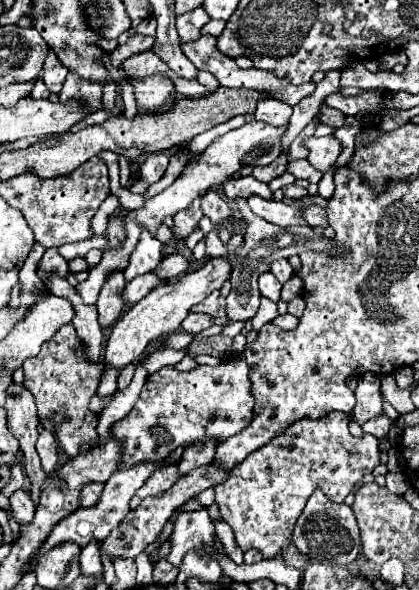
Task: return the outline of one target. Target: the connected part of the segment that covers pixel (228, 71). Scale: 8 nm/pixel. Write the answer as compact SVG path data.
M202 35L202 37L200 37L198 41L194 41L194 43L182 43L182 51L184 51L184 55L186 55L186 57L188 57L198 69L212 73L212 75L218 79L218 83L220 83L222 87L232 87L232 89L246 87L246 89L254 89L254 91L266 93L266 95L272 97L272 99L284 101L284 103L288 103L290 107L298 105L300 99L312 95L312 91L316 89L316 83L314 83L314 81L304 83L304 85L292 85L290 81L278 79L278 77L272 75L272 73L268 75L266 71L256 69L256 67L252 67L252 69L240 69L240 67L234 63L234 59L230 59L230 57L226 57L224 53L218 51L218 47L216 47L216 39L214 39L212 35Z

